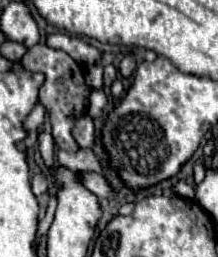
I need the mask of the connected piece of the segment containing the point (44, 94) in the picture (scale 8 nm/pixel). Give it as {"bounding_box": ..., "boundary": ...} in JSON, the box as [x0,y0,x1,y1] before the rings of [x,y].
{"bounding_box":[20,43,94,153],"boundary":[[[38,43],[38,45],[30,47],[30,49],[24,53],[24,57],[20,59],[20,65],[22,65],[26,71],[32,71],[32,73],[44,73],[44,83],[40,85],[38,101],[46,107],[46,111],[48,111],[48,115],[50,115],[54,143],[56,143],[58,149],[64,149],[64,151],[68,151],[68,153],[76,153],[80,147],[78,147],[78,143],[76,143],[74,137],[72,137],[72,129],[74,129],[76,121],[86,113],[90,93],[94,91],[94,89],[86,83],[86,79],[84,79],[84,69],[82,69],[68,53],[50,49],[50,47],[44,45],[44,43]]]}

